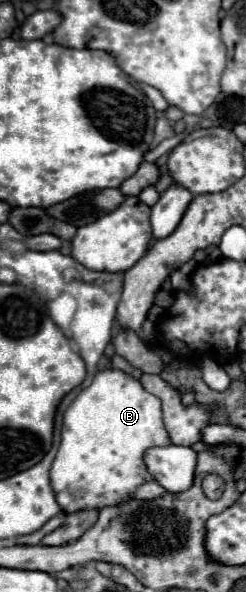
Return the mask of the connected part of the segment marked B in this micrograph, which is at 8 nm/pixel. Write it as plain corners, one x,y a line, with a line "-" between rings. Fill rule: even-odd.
98,371
92,385
64,413
62,443
50,471
52,489
60,507
72,513
78,509
102,509
130,499
140,483
152,479
142,461
144,451
168,443
160,399
146,393
124,371

